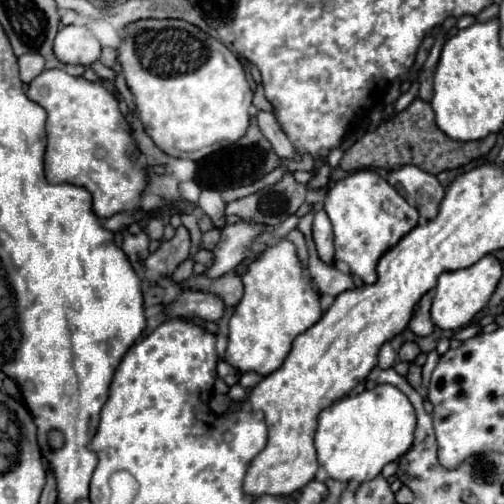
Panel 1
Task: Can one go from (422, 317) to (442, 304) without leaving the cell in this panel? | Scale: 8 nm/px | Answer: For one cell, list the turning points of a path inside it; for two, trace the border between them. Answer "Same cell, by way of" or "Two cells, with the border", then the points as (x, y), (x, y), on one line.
Two cells, with the border (434, 289), (435, 296), (431, 307), (431, 319), (433, 320), (435, 327)

